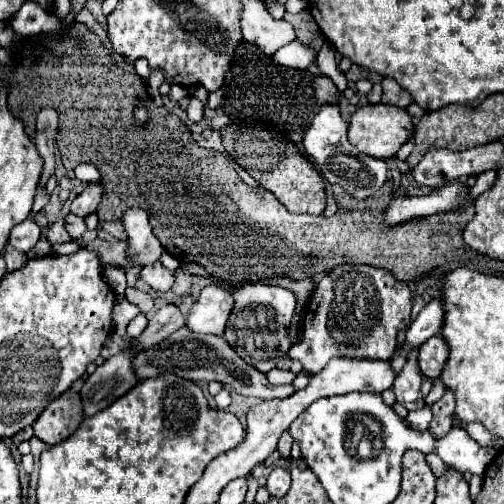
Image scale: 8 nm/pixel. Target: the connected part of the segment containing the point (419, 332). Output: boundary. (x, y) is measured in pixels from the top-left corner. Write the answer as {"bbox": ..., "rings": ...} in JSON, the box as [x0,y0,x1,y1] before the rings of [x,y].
{"bbox":[398,299,444,353],"rings":[[[434,299],[428,305],[424,305],[424,309],[418,313],[418,317],[408,327],[406,339],[404,343],[400,343],[398,349],[404,353],[410,353],[414,347],[418,347],[420,343],[424,343],[426,339],[430,339],[432,335],[440,331],[442,319],[444,319],[444,311],[442,311],[440,299]]]}

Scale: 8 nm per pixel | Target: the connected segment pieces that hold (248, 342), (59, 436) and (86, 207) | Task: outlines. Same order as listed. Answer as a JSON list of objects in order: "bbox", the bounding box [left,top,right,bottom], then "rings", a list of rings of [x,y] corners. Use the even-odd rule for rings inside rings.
[{"bbox":[224,283,296,373],"rings":[[[252,283],[244,285],[234,293],[234,309],[228,319],[228,327],[224,331],[224,337],[228,345],[252,367],[256,367],[262,373],[268,373],[274,369],[276,363],[280,363],[290,347],[290,325],[296,309],[296,295],[282,287]]]},{"bbox":[34,391,82,445],"rings":[[[64,391],[64,395],[56,397],[36,419],[34,435],[48,445],[56,445],[68,435],[76,431],[82,423],[82,405],[80,395],[76,391]],[[74,427],[74,431],[72,431]]]},{"bbox":[72,181,104,217],"rings":[[[100,181],[98,183],[88,183],[88,187],[72,201],[72,213],[80,215],[80,217],[86,217],[86,215],[94,213],[102,195],[104,195],[104,187],[102,187]]]}]

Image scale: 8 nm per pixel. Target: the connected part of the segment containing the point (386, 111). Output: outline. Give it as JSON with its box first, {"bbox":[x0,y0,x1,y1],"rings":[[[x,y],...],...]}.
{"bbox":[348,103,414,159],"rings":[[[386,103],[362,105],[356,109],[356,113],[350,119],[348,141],[362,153],[368,153],[376,159],[388,159],[388,157],[396,155],[396,151],[400,149],[402,143],[406,143],[412,129],[414,129],[414,123],[412,123],[412,117],[406,113],[406,109],[386,105]]]}

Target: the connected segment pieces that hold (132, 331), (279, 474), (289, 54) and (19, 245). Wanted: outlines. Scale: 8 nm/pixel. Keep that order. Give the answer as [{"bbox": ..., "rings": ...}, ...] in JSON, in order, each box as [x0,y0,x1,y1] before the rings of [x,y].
[{"bbox":[128,313,148,337],"rings":[[[140,313],[140,315],[136,315],[132,321],[130,321],[130,325],[128,325],[128,335],[130,337],[138,337],[144,329],[146,329],[146,325],[148,325],[148,319],[146,319],[146,315],[144,313]]]},{"bbox":[266,467,290,497],"rings":[[[274,467],[272,473],[268,475],[266,487],[268,487],[268,491],[270,491],[272,497],[286,495],[288,489],[290,489],[290,471],[284,469],[284,467]]]},{"bbox":[274,39,318,69],"rings":[[[294,39],[290,45],[284,45],[282,49],[278,49],[274,53],[274,63],[286,65],[286,67],[302,67],[306,69],[308,65],[314,65],[318,57],[318,51],[300,43],[298,39]]]},{"bbox":[8,219,40,255],"rings":[[[26,219],[12,229],[8,245],[14,247],[16,251],[28,255],[28,251],[32,251],[38,241],[40,241],[40,227],[32,219]]]}]

